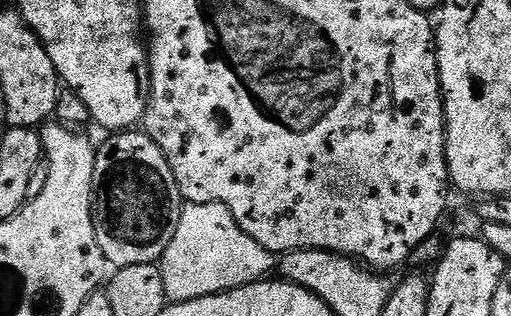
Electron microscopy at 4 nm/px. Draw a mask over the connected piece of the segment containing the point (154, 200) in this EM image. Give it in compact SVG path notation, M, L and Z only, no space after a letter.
M129 129L127 131L118 131L109 134L107 138L108 140L104 144L101 142L97 146L96 160L94 161L94 185L92 186L94 206L92 209L92 220L94 221L94 229L98 237L98 245L102 245L102 253L108 259L109 264L116 269L125 267L126 265L156 263L166 253L166 245L170 245L170 241L174 237L174 232L178 229L178 221L180 220L180 214L186 200L180 195L178 181L174 181L174 173L170 169L170 161L166 161L162 149L158 149L158 145L154 145L154 141L149 135L144 134L143 130Z

